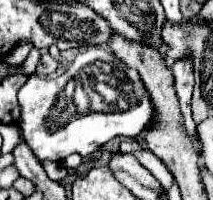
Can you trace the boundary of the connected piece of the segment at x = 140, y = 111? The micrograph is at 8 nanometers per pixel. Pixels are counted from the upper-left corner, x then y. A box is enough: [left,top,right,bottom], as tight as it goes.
[19,47,153,162]

